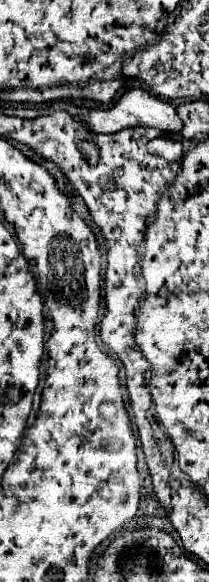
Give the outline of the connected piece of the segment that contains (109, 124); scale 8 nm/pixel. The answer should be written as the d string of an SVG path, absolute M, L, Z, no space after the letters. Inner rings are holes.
M131 89L131 91L123 93L121 99L113 107L89 111L87 117L83 119L83 125L93 133L117 133L117 131L127 129L127 127L155 127L163 133L177 133L177 131L181 131L183 121L179 119L175 107L171 107L169 103L149 95L143 89Z

